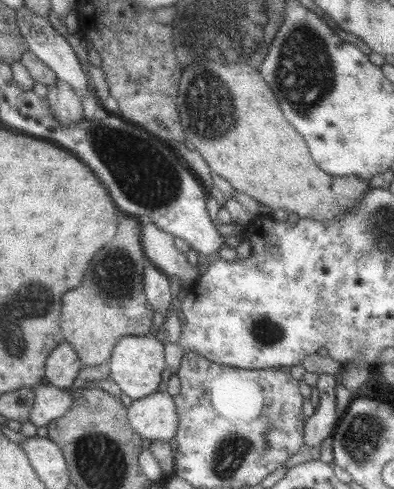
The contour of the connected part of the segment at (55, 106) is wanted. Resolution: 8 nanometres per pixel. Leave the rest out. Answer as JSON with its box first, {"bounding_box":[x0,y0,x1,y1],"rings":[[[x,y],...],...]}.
{"bounding_box":[45,79,84,126],"rings":[[[59,79],[53,83],[53,88],[48,90],[45,101],[59,126],[77,124],[84,117],[81,99],[72,93],[67,83]]]}

